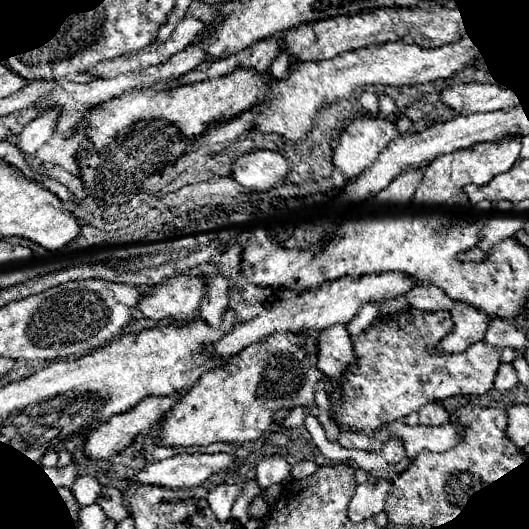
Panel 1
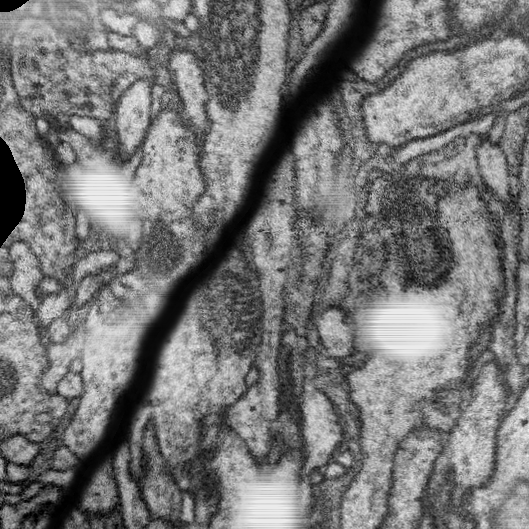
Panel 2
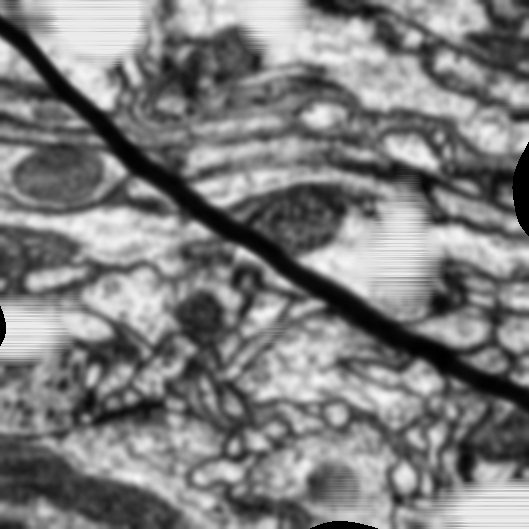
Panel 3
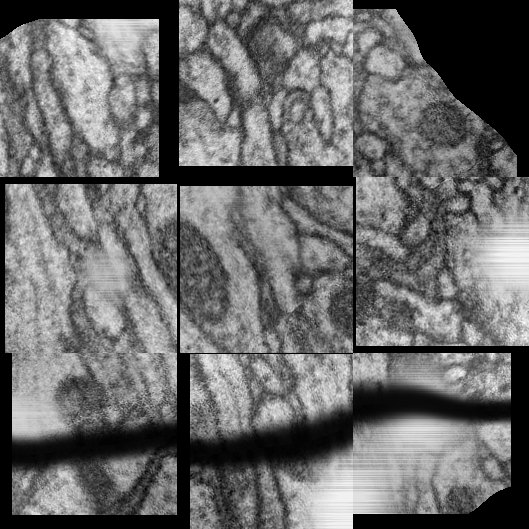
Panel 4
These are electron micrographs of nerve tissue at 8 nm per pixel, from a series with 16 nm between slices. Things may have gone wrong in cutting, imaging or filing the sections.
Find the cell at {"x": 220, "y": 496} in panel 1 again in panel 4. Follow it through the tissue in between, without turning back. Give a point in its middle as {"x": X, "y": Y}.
{"x": 453, "y": 373}

